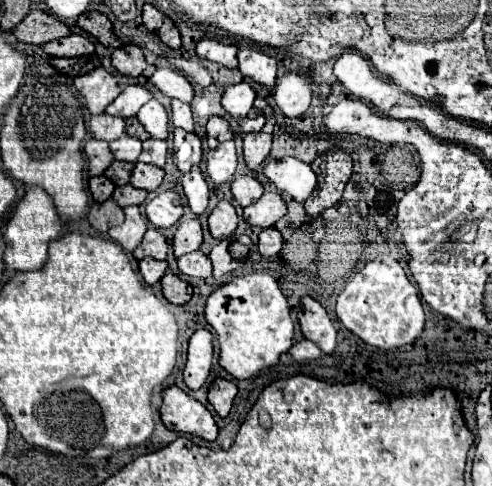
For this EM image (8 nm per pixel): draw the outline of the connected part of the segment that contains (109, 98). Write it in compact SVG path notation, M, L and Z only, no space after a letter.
M98 67L86 75L74 79L76 91L86 99L86 107L92 115L104 113L104 109L120 95L118 79L104 67Z

